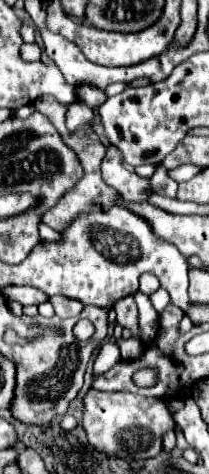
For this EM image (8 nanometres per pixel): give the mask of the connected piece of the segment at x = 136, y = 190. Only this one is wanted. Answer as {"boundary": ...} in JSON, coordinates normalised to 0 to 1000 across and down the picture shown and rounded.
{"boundary":[[[517,310],[507,319],[507,331],[488,340],[488,373],[603,424],[699,424],[708,407],[727,403],[708,378],[679,378],[593,352],[574,319],[545,310]]]}

